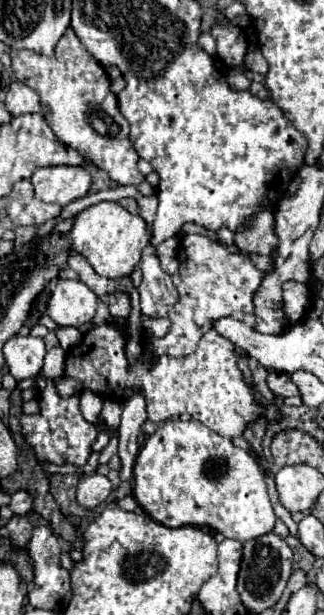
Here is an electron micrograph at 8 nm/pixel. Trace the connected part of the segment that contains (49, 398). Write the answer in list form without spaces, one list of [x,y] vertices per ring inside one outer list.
[[[46,379],[46,389],[38,397],[40,409],[38,413],[30,413],[20,417],[20,427],[26,443],[34,449],[36,457],[40,461],[48,461],[54,465],[84,465],[92,453],[92,445],[96,443],[96,437],[102,429],[118,429],[120,421],[120,401],[104,401],[102,411],[98,415],[98,423],[90,423],[80,413],[80,393],[74,393],[74,397],[58,397],[58,391],[54,389],[54,379]]]

